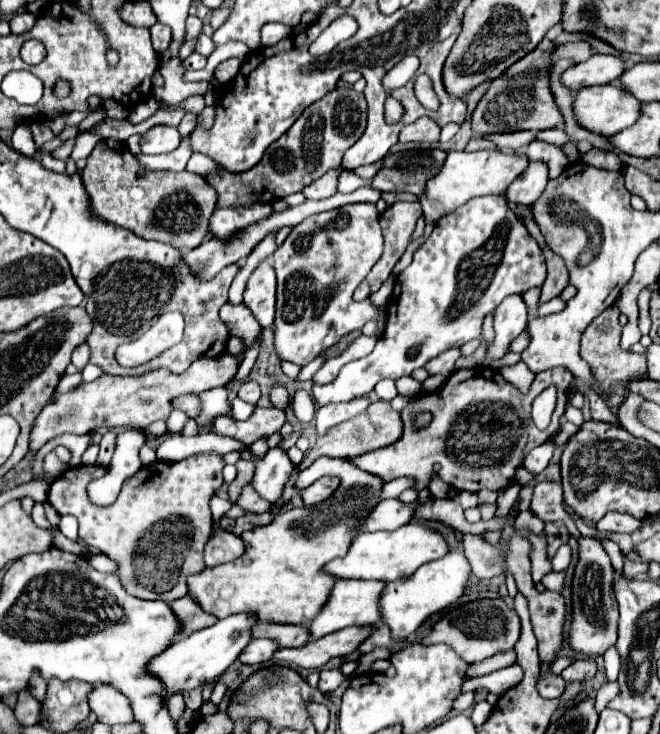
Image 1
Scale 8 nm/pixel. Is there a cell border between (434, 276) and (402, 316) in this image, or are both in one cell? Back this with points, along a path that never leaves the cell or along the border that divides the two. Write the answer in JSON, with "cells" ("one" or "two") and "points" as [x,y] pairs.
{"cells":"one","points":[[415,309]]}

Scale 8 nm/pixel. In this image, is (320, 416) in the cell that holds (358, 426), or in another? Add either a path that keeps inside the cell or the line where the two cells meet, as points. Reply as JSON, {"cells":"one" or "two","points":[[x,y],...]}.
{"cells":"two","points":[[318,436],[325,436],[329,429],[364,413],[374,403],[374,399]]}

